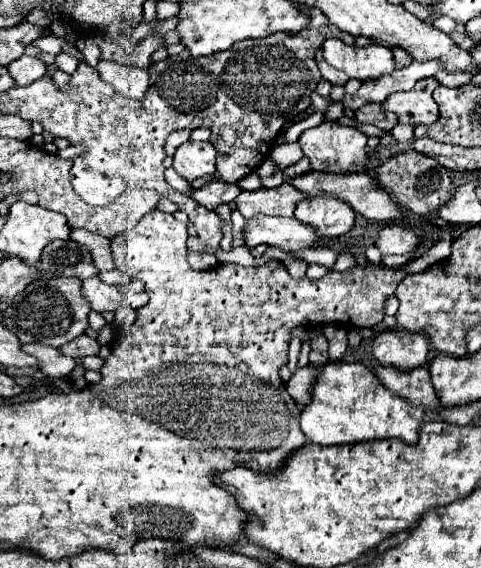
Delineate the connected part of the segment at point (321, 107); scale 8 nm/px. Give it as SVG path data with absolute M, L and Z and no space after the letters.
M313 92L311 94L311 108L313 110L319 110L319 112L325 112L329 106L333 104L333 100L331 100L331 96L327 96L327 98L323 98L323 96L319 96L317 92Z

